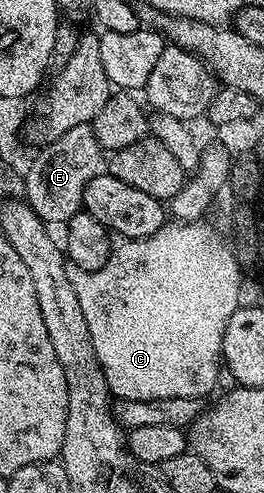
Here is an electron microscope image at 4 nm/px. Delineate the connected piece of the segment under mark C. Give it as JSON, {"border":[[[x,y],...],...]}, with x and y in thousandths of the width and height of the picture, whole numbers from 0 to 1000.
{"border":[[[644,454],[621,465],[587,469],[587,477],[557,477],[553,481],[511,481],[500,485],[473,485],[455,491],[462,497],[447,495],[432,503],[428,511],[417,513],[405,533],[390,533],[390,542],[375,542],[375,550],[314,550],[299,542],[280,538],[258,540],[261,550],[261,572],[269,582],[284,590],[284,606],[299,606],[299,623],[314,623],[314,647],[330,647],[330,671],[345,671],[345,696],[360,704],[360,720],[375,728],[375,736],[390,744],[390,761],[405,769],[413,787],[420,791],[424,803],[443,809],[489,809],[492,805],[659,805],[663,801],[693,801],[697,805],[761,805],[769,793],[761,789],[807,789],[822,781],[822,755],[841,755],[845,732],[830,722],[830,694],[845,688],[845,671],[852,669],[852,647],[875,637],[883,629],[894,627],[886,598],[898,594],[898,574],[890,562],[883,560],[883,550],[867,540],[867,529],[856,525],[852,513],[826,501],[826,497],[807,487],[795,471],[780,469],[773,460],[754,460],[746,456],[712,456],[712,460],[686,460],[682,456]]]}

